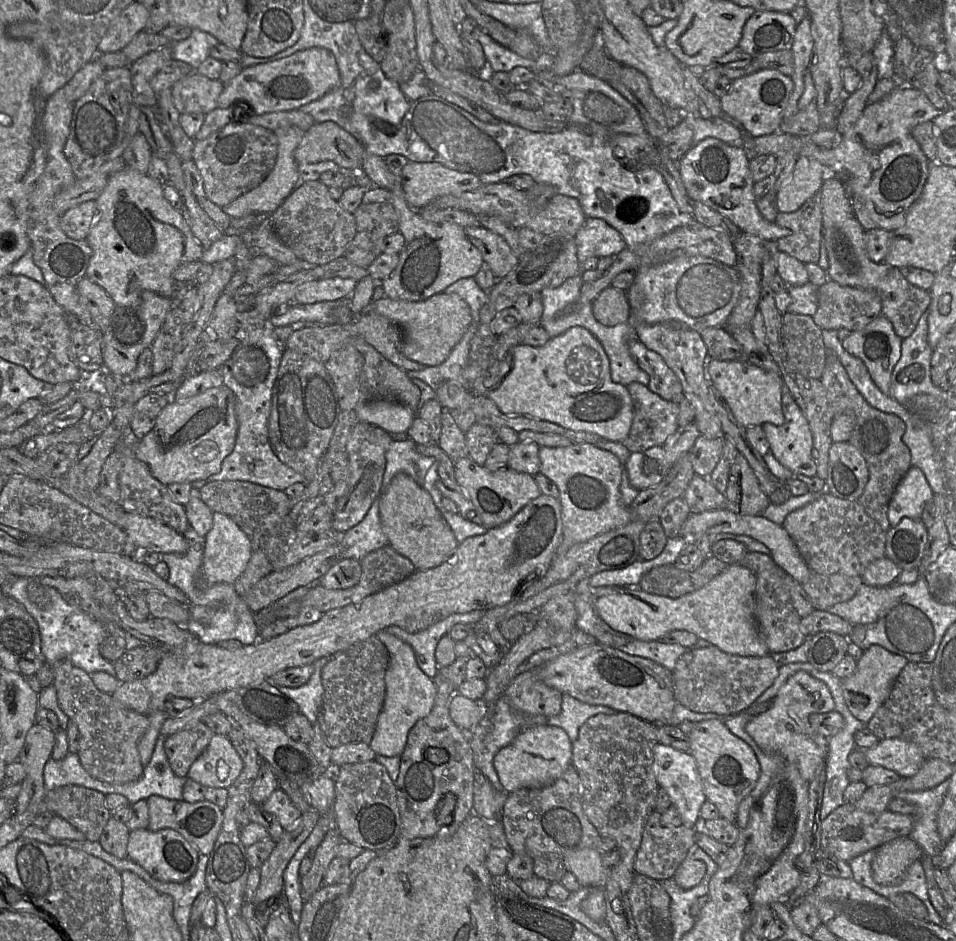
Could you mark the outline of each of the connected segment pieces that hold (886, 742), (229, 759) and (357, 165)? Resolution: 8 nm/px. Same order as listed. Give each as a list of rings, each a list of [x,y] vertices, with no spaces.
[[[901,738],[879,740],[874,746],[862,750],[868,764],[893,770],[900,777],[915,775],[926,760],[922,751],[916,744]]]
[[[214,734],[208,746],[193,762],[188,778],[204,787],[227,788],[237,779],[243,769],[243,762],[227,736]]]
[[[315,123],[295,151],[296,161],[314,164],[333,161],[344,171],[357,173],[361,170],[366,155],[363,145],[337,123]]]

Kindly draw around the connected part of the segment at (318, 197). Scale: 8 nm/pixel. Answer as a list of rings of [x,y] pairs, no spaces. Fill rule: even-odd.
[[[320,180],[295,188],[269,219],[279,239],[309,266],[325,265],[344,256],[356,233],[354,214],[343,209]]]

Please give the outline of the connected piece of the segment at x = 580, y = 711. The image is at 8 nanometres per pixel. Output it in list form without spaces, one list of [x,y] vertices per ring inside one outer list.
[[[563,694],[561,712],[557,716],[546,718],[546,724],[562,728],[571,742],[574,742],[577,740],[580,727],[599,713],[613,715],[617,711],[607,706],[589,705],[568,694]]]

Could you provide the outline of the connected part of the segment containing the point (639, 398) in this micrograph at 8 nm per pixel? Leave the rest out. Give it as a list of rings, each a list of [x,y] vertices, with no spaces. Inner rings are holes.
[[[632,382],[627,385],[633,403],[631,429],[622,442],[630,452],[642,452],[664,445],[678,428],[678,403],[663,399],[648,386]]]

